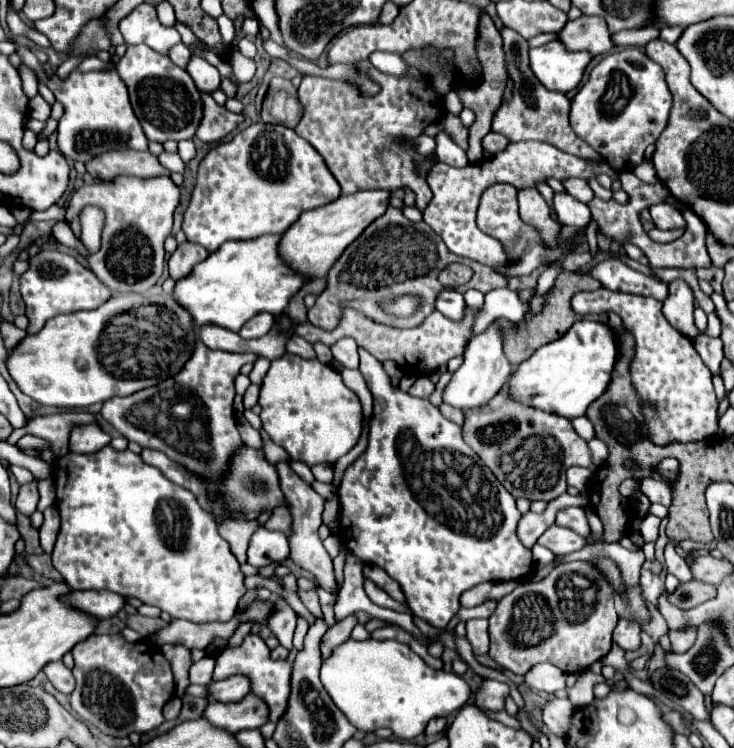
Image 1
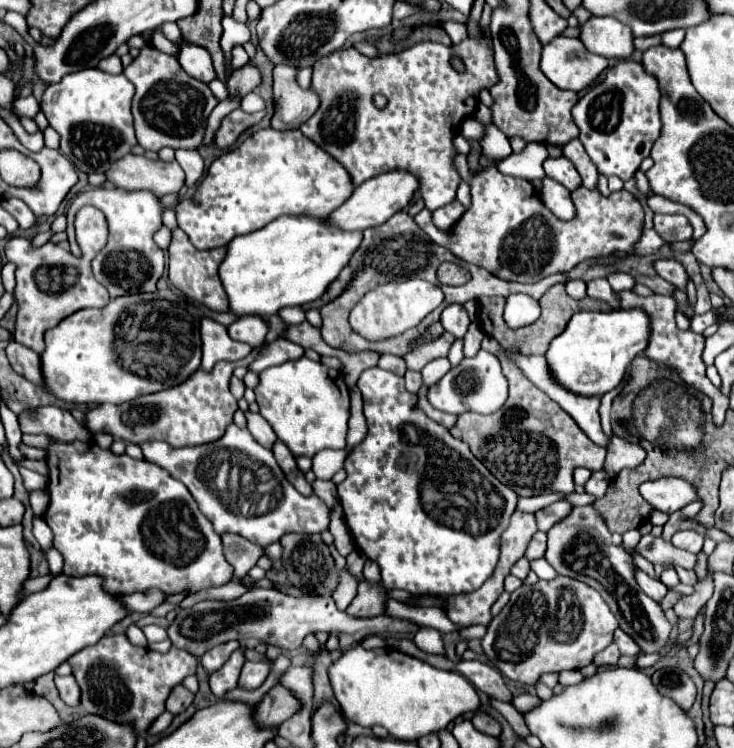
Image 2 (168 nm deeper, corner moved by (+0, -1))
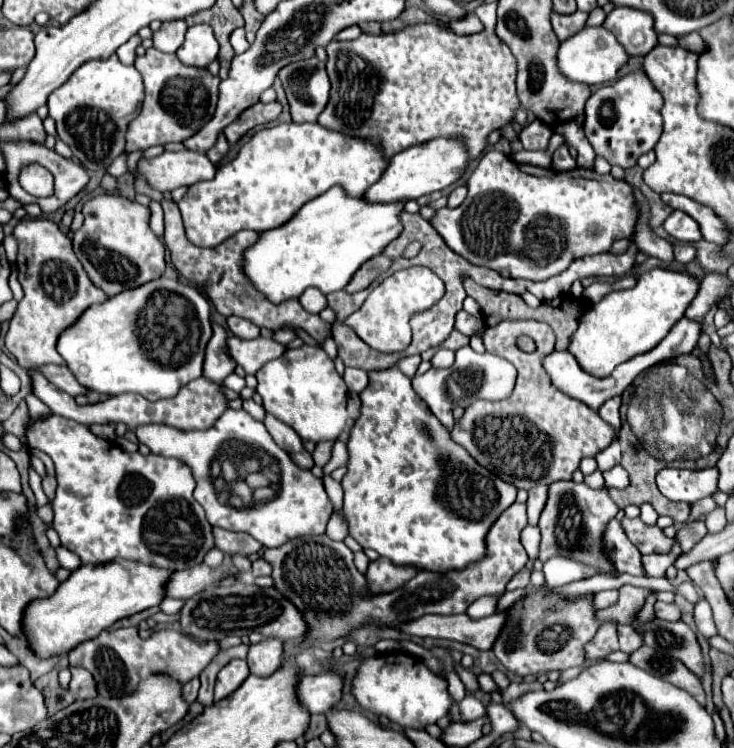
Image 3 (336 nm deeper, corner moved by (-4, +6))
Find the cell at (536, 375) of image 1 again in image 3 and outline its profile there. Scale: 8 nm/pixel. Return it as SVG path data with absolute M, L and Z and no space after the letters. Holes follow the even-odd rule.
M665 269L643 273L633 289L615 291L603 301L589 305L589 309L579 319L577 331L571 335L567 351L589 375L609 377L617 365L633 359L635 355L651 351L667 335L671 327L683 317L697 289L699 281L685 273Z

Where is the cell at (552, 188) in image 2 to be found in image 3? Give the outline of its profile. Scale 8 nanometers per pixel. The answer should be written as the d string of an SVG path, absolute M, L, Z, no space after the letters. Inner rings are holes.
M536 119L525 127L518 137L526 150L546 150L553 133L549 126Z

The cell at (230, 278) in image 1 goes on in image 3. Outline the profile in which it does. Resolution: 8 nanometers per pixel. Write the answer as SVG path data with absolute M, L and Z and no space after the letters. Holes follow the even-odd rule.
M331 187L327 193L307 201L287 223L281 227L263 231L251 247L243 251L243 273L253 283L253 287L263 293L271 303L281 303L287 299L297 299L309 287L317 287L323 295L345 289L353 273L371 257L381 253L383 245L393 241L401 233L399 213L405 201L375 205L367 203L363 197L347 197L341 187Z

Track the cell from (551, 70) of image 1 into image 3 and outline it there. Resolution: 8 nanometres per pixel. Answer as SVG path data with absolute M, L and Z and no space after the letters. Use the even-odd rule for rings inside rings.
M583 27L579 33L571 35L567 41L561 41L557 51L557 67L563 77L569 81L579 81L587 85L615 81L617 71L627 63L629 55L621 43L603 27Z

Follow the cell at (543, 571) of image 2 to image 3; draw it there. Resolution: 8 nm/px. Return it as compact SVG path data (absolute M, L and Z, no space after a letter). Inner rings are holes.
M553 557L545 563L543 573L549 587L561 587L571 581L591 577L593 569L587 569L587 565L577 565L577 561L571 561L567 557Z

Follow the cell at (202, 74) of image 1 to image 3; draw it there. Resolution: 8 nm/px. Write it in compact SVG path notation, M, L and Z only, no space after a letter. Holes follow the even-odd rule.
M193 25L187 29L185 43L177 49L177 57L185 65L207 67L219 51L219 43L215 41L209 25Z

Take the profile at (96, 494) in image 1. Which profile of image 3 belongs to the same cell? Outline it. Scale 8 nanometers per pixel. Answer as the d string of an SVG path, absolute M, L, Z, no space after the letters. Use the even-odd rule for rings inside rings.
M51 415L43 421L31 423L27 429L27 443L29 447L47 453L55 463L57 491L51 501L51 525L59 533L61 545L73 551L81 559L81 565L99 565L121 557L167 571L183 571L203 563L203 557L215 547L213 527L207 521L203 507L193 497L195 479L185 463L153 453L141 455L123 451L113 441L93 435L87 425L61 415Z

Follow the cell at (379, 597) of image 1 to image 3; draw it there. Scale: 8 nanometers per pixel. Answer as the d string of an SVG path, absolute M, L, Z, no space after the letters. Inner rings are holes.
M481 597L477 599L469 609L467 609L467 615L471 619L479 619L483 615L491 615L495 613L495 605L497 605L497 599L495 597Z

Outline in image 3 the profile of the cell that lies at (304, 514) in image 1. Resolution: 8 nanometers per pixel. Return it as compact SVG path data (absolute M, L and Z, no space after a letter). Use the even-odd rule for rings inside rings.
M267 415L263 423L265 423L267 431L271 433L271 437L275 439L275 443L277 443L283 451L289 453L291 461L293 461L297 467L301 467L301 469L311 469L311 467L315 465L311 453L305 451L303 441L299 439L299 435L297 435L289 425L285 425L283 421L275 419L273 415Z

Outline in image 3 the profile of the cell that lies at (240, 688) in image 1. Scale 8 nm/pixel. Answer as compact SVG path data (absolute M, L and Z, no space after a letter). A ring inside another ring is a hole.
M263 639L249 647L247 665L253 675L269 677L283 663L283 643L279 639Z

